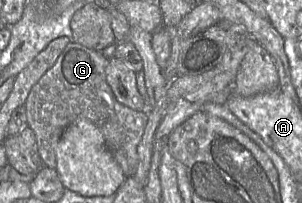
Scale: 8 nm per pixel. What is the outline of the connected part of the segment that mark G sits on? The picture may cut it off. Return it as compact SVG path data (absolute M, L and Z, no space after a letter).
M71 42L61 53L55 65L30 90L24 106L27 112L28 125L36 136L38 152L44 167L56 169L56 147L62 134L77 118L84 117L100 129L107 148L121 167L126 178L134 176L138 165L137 150L147 125L148 113L133 110L117 101L106 80L108 63L109 59L102 52Z

